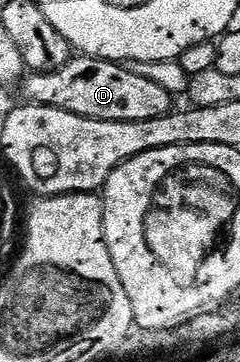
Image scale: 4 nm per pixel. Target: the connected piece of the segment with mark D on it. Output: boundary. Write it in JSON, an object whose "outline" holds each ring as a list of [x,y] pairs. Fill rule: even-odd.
{"outline":[[[72,56],[65,67],[52,73],[28,72],[22,78],[24,102],[33,105],[48,105],[102,121],[144,121],[157,119],[172,112],[173,95],[165,87],[157,87],[153,79],[140,79],[125,71],[122,63],[102,61],[96,57]]]}

